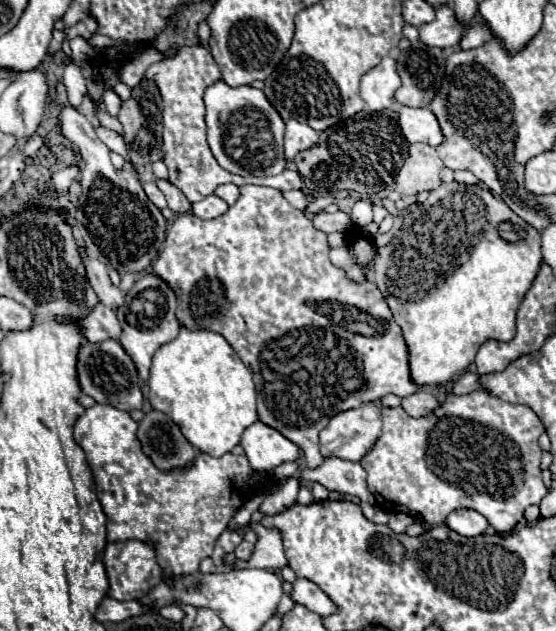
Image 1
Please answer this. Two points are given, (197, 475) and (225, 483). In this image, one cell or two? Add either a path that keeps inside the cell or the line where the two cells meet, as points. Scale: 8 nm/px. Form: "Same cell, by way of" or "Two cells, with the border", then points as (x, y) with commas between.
Same cell, by way of (211, 479)

